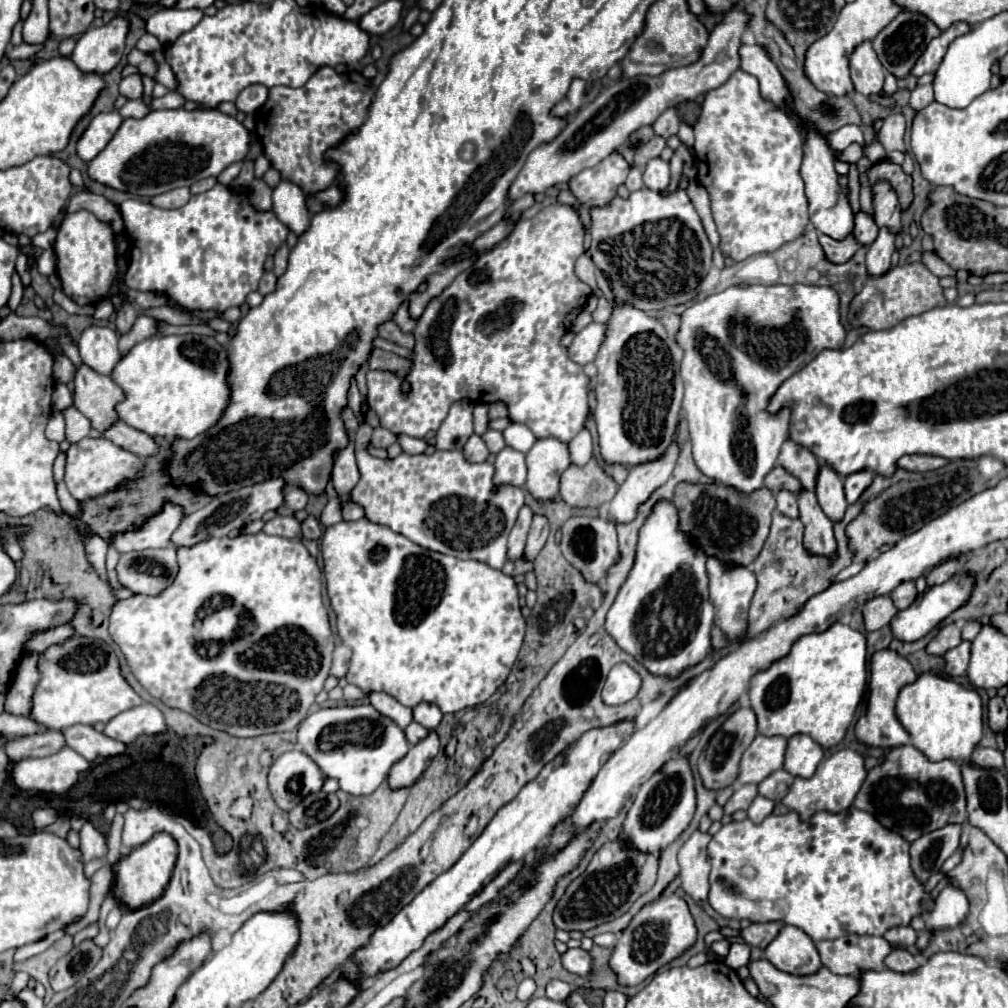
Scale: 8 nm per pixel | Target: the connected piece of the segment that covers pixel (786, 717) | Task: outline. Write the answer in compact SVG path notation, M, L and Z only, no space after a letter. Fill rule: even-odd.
M836 622L824 634L802 636L784 660L752 678L750 706L758 718L758 732L786 738L810 734L822 748L836 746L862 700L868 680L866 665L866 636L850 626Z

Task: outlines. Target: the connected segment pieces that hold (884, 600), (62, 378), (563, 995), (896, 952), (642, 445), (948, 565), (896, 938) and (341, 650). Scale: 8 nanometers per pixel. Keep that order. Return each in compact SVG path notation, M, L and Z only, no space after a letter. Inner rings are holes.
M878 596L878 598L868 600L862 608L866 630L872 632L872 630L880 630L882 626L890 624L890 620L896 616L896 612L898 610L890 596Z
M60 350L60 360L56 360L56 368L54 368L54 376L56 376L56 382L72 382L74 376L76 376L76 368L72 366L72 362L62 354Z
M550 980L548 986L546 986L546 996L550 1000L556 1000L556 1002L568 1000L568 996L572 992L574 992L574 986L568 984L568 982L562 982L562 980Z
M894 948L886 958L886 966L894 972L906 974L906 972L914 972L920 964L916 962L916 958L906 948Z
M614 298L614 310L610 320L606 322L606 334L604 342L596 356L596 426L598 426L598 442L602 448L602 458L606 462L620 462L624 466L640 464L644 460L652 460L660 456L666 446L674 440L678 418L680 418L680 404L682 404L682 378L680 378L680 360L682 360L682 348L676 344L672 336L668 336L666 328L660 324L658 318L646 314L644 310L638 310L620 298Z
M952 558L952 560L946 560L944 564L936 566L936 568L926 576L926 582L928 582L928 586L938 586L938 584L944 584L946 580L950 580L956 572L958 572L958 560Z
M904 926L904 928L892 928L884 934L884 938L892 944L892 946L914 946L916 940L918 940L918 932L910 926Z
M338 644L336 650L334 650L334 656L332 656L332 668L330 668L330 674L336 676L336 678L342 678L346 672L348 672L348 662L350 662L350 648L344 646L344 644Z

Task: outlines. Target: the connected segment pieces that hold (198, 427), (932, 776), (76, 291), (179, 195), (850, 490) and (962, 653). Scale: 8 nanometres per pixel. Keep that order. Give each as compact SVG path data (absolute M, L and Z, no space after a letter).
M182 334L182 336L150 336L148 340L136 344L112 370L112 380L124 390L126 400L118 404L118 416L128 426L142 430L150 436L162 436L170 440L192 440L198 434L208 432L218 424L224 410L230 404L230 358L224 346L216 338Z
M914 746L892 748L884 762L868 772L864 788L860 788L854 800L854 808L872 812L886 828L900 832L910 842L944 824L966 822L960 764L954 760L930 762Z
M88 210L66 214L60 224L54 250L58 268L56 272L64 284L66 296L70 296L78 304L86 302L94 304L110 294L116 280L116 248L114 248L114 232L108 224L102 224Z
M174 188L174 190L170 190L170 192L164 192L164 194L160 194L160 196L154 196L154 198L150 200L150 204L152 204L152 206L158 206L158 208L180 208L180 206L184 206L184 204L188 202L190 197L191 193L189 188Z
M860 470L860 472L852 472L844 478L844 490L846 490L846 500L848 502L856 502L860 498L860 494L870 486L874 478L872 470Z
M964 640L960 646L948 650L944 658L946 658L946 672L950 676L964 676L970 662L970 642Z

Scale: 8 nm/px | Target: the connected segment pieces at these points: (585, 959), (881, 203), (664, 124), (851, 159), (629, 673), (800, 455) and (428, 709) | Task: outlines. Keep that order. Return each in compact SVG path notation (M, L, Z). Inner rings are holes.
M570 948L566 954L562 954L562 964L572 974L578 974L578 976L592 974L592 956L582 948Z
M880 180L872 186L872 204L874 204L876 224L892 228L892 232L898 234L900 232L902 208L900 208L900 202L898 202L896 190L886 180Z
M674 108L664 110L664 112L658 116L658 120L652 124L654 132L656 132L658 136L664 136L664 138L670 138L672 134L676 134L676 132L678 132L678 126L680 126L680 118L678 118L678 114L676 114Z
M850 144L844 152L842 152L842 160L848 164L856 164L860 158L864 156L864 150L860 144Z
M616 664L610 670L608 680L604 684L602 700L606 704L610 704L610 706L624 704L624 702L636 698L640 688L642 688L640 674L632 666L628 666L628 664Z
M786 440L782 444L778 464L782 464L790 474L794 474L804 488L814 488L818 474L818 458L808 448Z
M422 702L412 712L414 712L414 720L428 730L436 730L442 720L442 712L440 712L440 708L436 708L436 704Z

